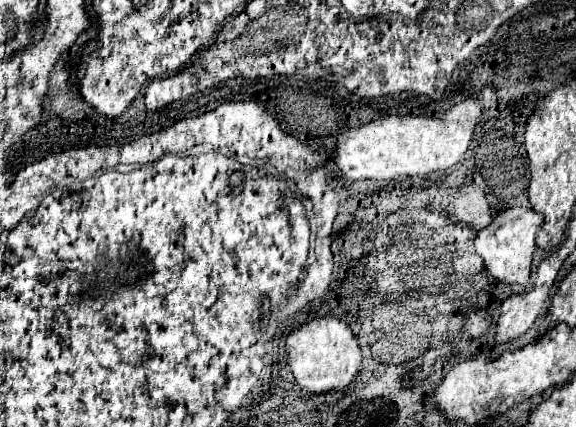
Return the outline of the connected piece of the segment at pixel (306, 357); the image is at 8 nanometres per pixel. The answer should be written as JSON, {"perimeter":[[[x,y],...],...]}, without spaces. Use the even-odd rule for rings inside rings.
{"perimeter":[[[317,317],[291,331],[285,339],[285,353],[287,365],[303,389],[335,387],[335,391],[341,391],[347,389],[361,371],[361,349],[355,333],[339,317]]]}

